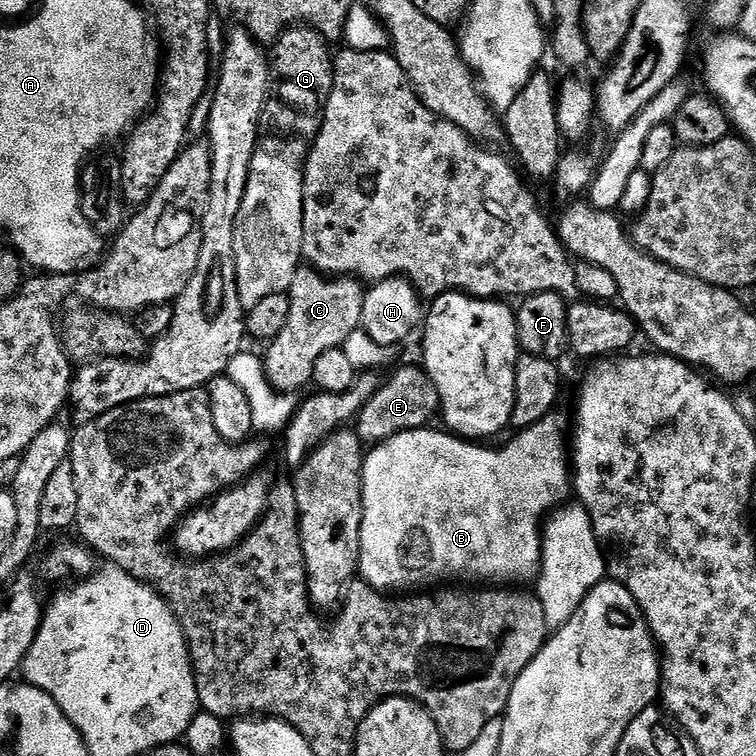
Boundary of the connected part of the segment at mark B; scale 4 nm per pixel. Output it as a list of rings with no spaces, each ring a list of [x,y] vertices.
[[[553,410],[548,415],[543,416],[534,426],[529,428],[521,428],[515,433],[516,437],[505,446],[500,448],[484,448],[488,446],[481,446],[479,443],[463,439],[458,436],[449,434],[447,431],[439,430],[435,432],[431,426],[423,428],[415,428],[409,432],[398,434],[394,438],[385,440],[384,443],[375,445],[364,457],[364,477],[362,478],[362,502],[364,503],[364,517],[362,518],[362,542],[360,543],[360,567],[358,569],[359,575],[362,577],[364,583],[368,584],[377,590],[389,590],[388,588],[408,588],[404,590],[416,590],[419,584],[436,584],[432,586],[440,586],[443,580],[489,580],[489,585],[492,586],[528,586],[539,577],[540,574],[540,555],[542,554],[542,546],[544,545],[544,537],[542,535],[542,525],[545,523],[546,517],[555,512],[557,508],[569,503],[570,497],[573,495],[574,489],[572,487],[572,469],[570,467],[570,444],[566,439],[566,420],[559,416],[559,411]]]

